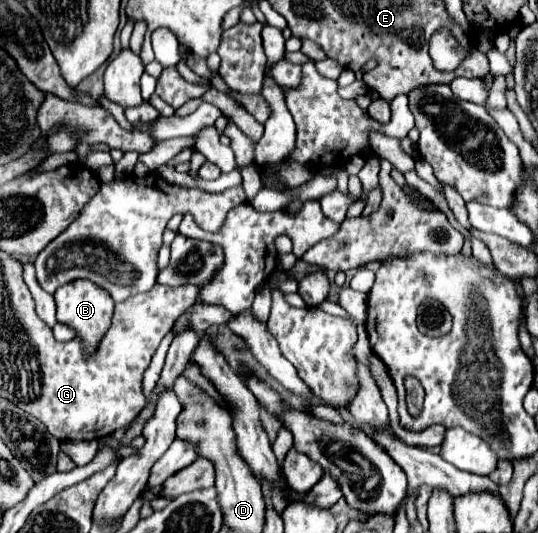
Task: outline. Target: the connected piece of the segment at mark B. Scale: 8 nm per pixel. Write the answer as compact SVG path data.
M79 279L79 283L69 283L67 287L59 287L59 291L55 291L53 297L57 303L57 321L75 331L75 337L81 341L85 355L93 355L103 335L107 333L113 317L115 303L111 303L111 299L107 297L107 291L99 291L95 283L87 283Z

